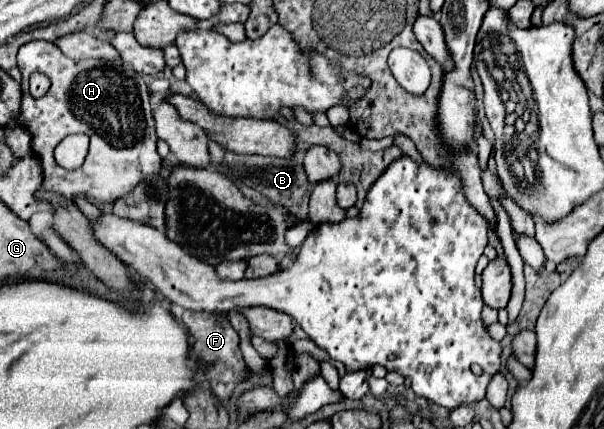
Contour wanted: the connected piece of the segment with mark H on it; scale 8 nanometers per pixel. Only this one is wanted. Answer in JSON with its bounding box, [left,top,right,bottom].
[17,41,161,201]

